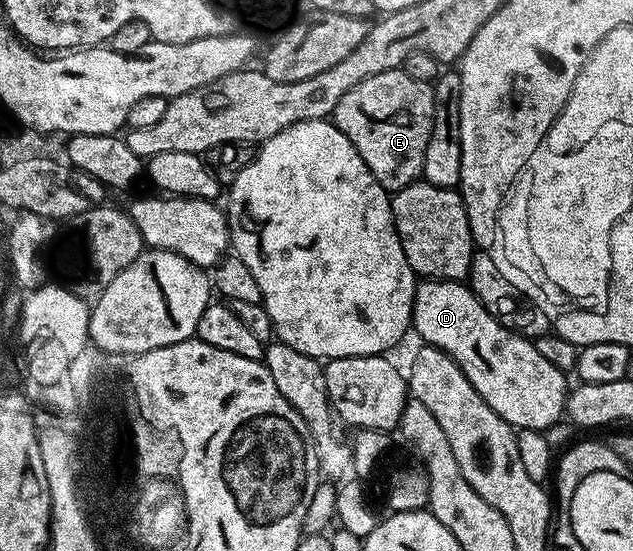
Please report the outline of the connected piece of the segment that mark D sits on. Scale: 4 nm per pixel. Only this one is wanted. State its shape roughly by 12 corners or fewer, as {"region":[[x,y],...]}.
{"region":[[418,281],[411,326],[510,426],[567,410],[566,371],[468,285]]}

